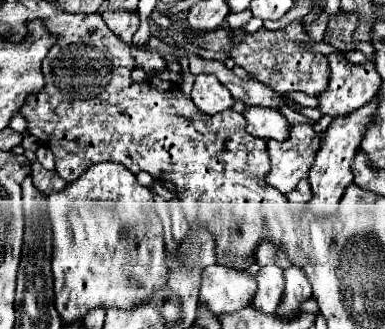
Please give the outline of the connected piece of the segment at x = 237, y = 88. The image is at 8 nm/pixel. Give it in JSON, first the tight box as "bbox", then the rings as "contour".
{"bbox":[188,53,284,109],"contour":[[[188,53],[188,55],[190,55],[190,71],[194,75],[198,75],[198,73],[216,75],[228,87],[228,91],[232,91],[234,99],[246,101],[248,105],[266,105],[266,107],[274,107],[274,109],[284,107],[284,97],[278,95],[276,91],[270,91],[270,87],[266,87],[254,79],[248,79],[248,81],[238,79],[230,69],[226,69],[222,65],[222,61],[204,61],[204,59],[196,57],[194,53]]]}

